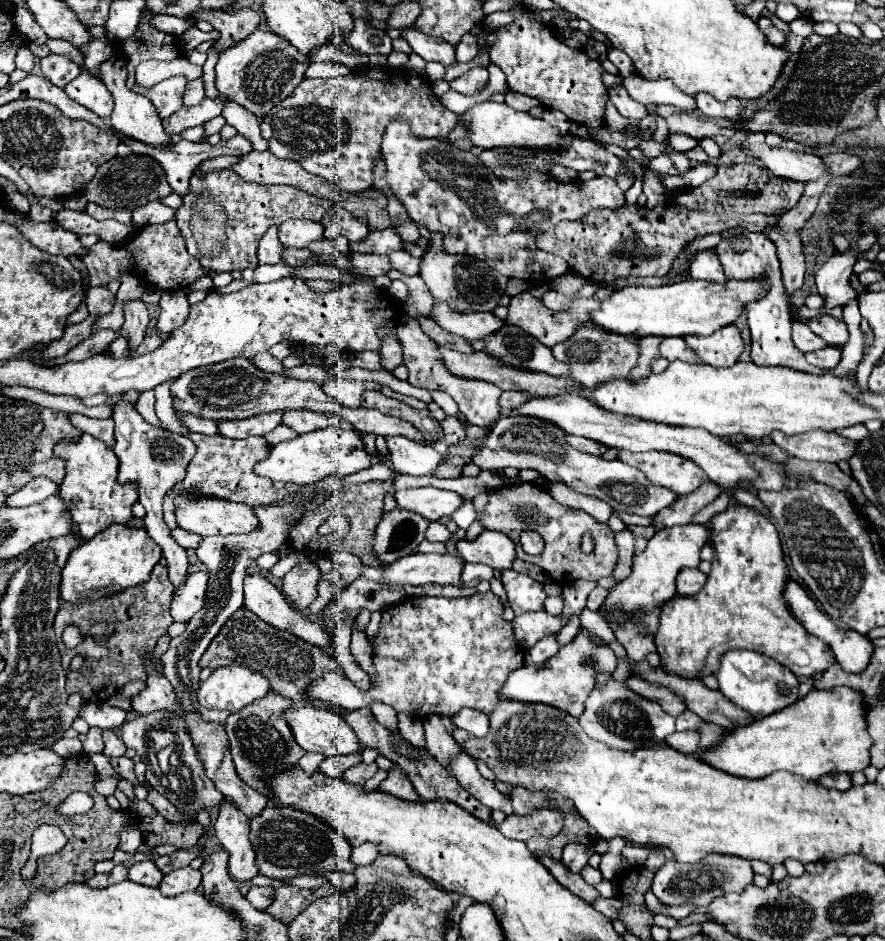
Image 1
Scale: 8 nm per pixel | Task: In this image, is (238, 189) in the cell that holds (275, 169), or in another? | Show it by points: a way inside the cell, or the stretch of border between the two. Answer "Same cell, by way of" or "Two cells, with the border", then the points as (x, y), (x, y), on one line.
Two cells, with the border (232, 169), (236, 171), (238, 176), (241, 176), (248, 182), (263, 185), (293, 186), (308, 194), (330, 199), (333, 205)

